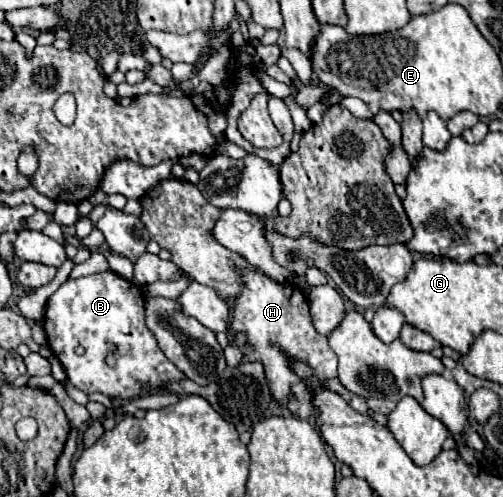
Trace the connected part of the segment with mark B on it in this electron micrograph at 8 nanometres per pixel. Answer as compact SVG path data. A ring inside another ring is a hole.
M111 270L77 280L69 278L61 284L47 300L43 322L47 342L65 368L67 384L85 394L101 392L111 400L131 400L143 392L163 392L169 382L185 380L147 330L143 304L141 288ZM77 346L85 348L83 356L75 354ZM107 354L115 356L115 366L107 364Z

